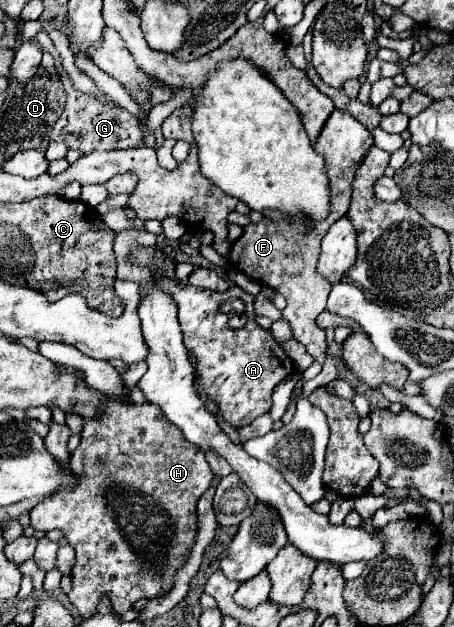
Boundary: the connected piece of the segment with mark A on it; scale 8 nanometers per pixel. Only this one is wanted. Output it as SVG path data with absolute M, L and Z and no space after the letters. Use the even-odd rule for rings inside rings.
M163 279L161 287L173 295L179 307L179 323L183 331L183 343L197 357L197 369L201 377L203 391L209 399L213 399L221 415L233 425L249 425L259 415L271 409L271 393L277 383L281 383L289 373L293 373L295 365L283 351L283 347L273 339L273 335L261 329L255 323L253 311L253 295L245 293L239 287L229 287L225 293L199 289L189 283L175 285L173 279ZM227 299L241 299L245 303L249 321L241 329L231 329L227 325L225 313L221 313L221 305Z

